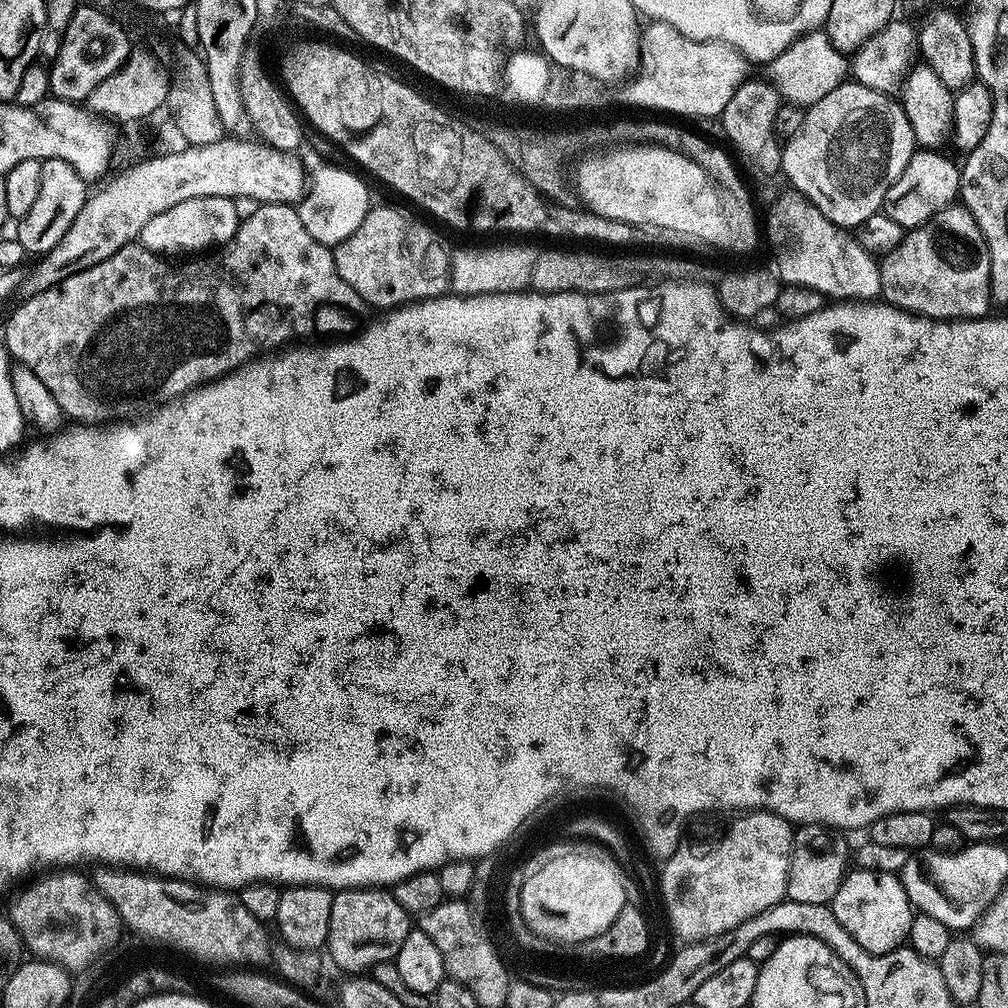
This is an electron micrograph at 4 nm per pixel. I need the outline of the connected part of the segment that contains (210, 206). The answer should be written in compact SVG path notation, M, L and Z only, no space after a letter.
M229 197L190 198L186 202L178 202L178 206L170 206L170 210L165 210L162 214L154 214L154 218L150 218L146 226L142 226L138 240L144 247L157 254L168 254L164 252L200 254L205 250L223 246L228 240L230 235L228 218L230 219Z

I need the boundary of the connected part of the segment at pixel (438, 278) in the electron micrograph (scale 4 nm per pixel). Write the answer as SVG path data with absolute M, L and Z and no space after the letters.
M380 204L369 207L366 218L350 234L350 238L335 245L332 257L334 266L338 266L338 274L346 278L350 286L364 300L365 305L383 310L395 310L401 306L407 306L425 300L432 300L435 296L443 296L449 291L452 265L450 263L449 249L440 245L440 240L420 220L407 216L400 208L391 208L388 204Z

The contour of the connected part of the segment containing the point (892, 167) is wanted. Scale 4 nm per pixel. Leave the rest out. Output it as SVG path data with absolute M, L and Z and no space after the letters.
M845 82L830 90L826 98L814 102L805 111L798 134L791 136L783 145L780 162L783 175L788 175L792 183L789 185L795 191L814 202L818 210L835 225L852 230L854 226L861 227L876 212L881 211L890 186L894 186L898 174L906 170L906 162L910 162L917 148L916 135L899 99L870 86Z

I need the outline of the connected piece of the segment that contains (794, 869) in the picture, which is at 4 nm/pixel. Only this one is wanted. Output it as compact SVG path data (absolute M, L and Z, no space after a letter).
M802 824L793 831L792 849L788 855L787 899L794 902L818 902L831 905L838 886L842 886L850 865L850 848L839 831L823 824Z

